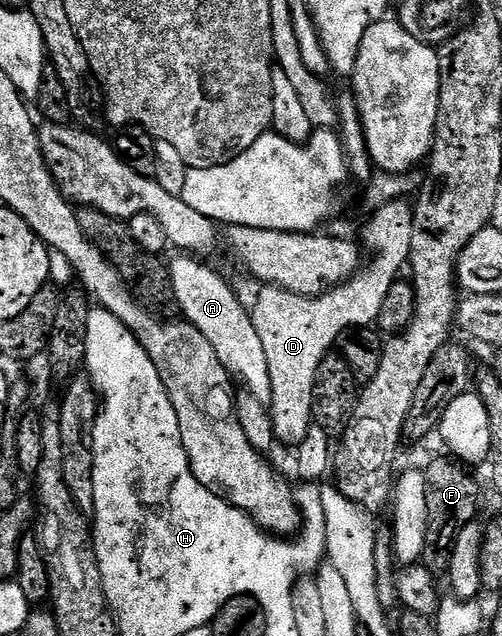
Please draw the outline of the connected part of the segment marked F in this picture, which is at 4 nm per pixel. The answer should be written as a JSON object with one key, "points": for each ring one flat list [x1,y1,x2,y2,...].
{"points":[[448,456,443,457,434,459,424,470,428,524,422,565,437,576,447,575,458,532,462,532,462,528,466,528,466,524,477,517,476,505,480,502,480,486,464,471,467,469,459,461]]}

